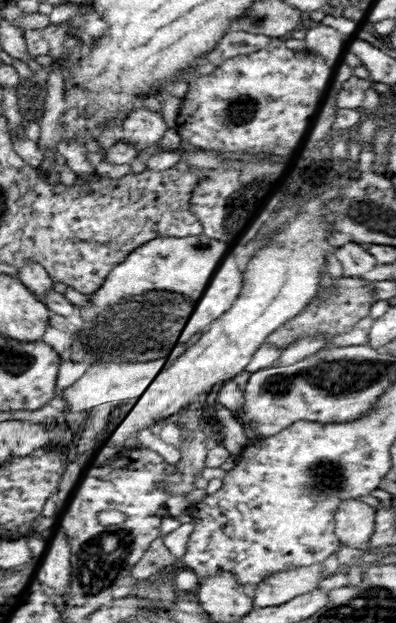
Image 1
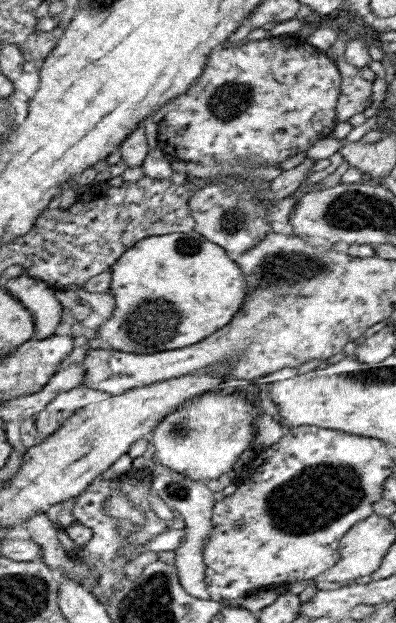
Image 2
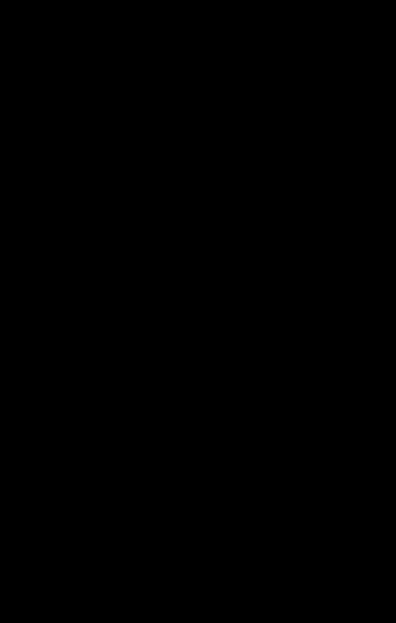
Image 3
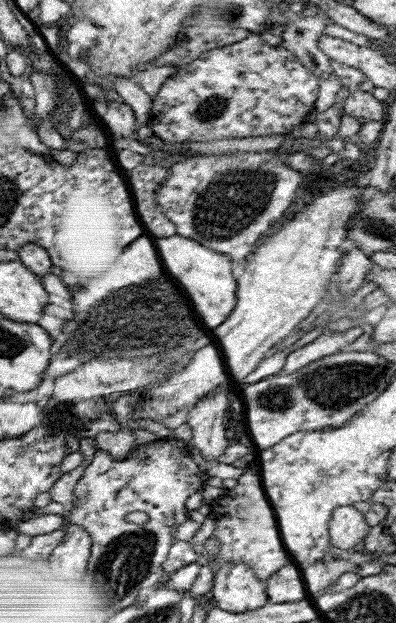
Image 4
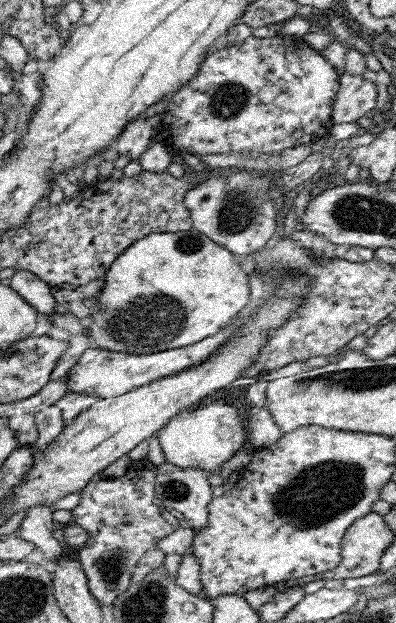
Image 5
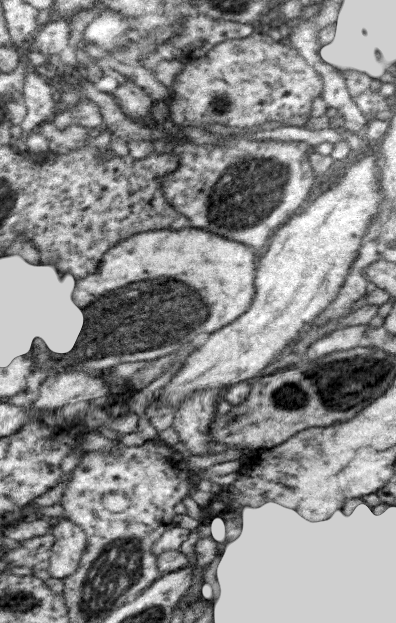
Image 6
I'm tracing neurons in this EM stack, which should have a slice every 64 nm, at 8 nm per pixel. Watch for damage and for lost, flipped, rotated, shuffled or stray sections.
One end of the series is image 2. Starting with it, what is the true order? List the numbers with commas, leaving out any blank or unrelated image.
2, 5, 1, 4, 6

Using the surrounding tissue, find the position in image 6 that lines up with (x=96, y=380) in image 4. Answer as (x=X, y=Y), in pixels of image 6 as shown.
(x=84, y=386)

